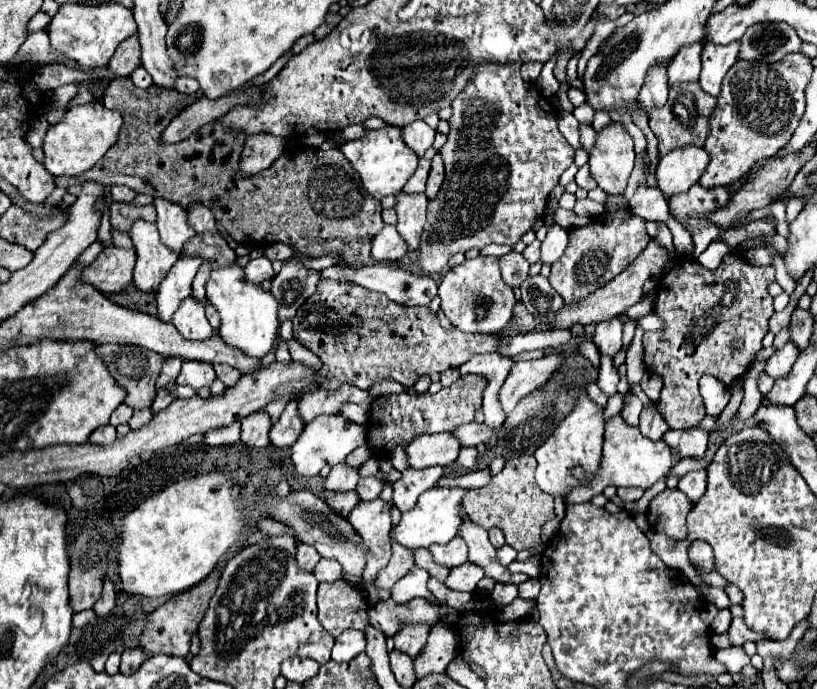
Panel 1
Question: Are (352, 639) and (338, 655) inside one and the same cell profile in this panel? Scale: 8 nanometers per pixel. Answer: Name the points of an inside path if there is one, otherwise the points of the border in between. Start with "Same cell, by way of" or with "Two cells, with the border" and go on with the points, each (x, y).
Same cell, by way of (349, 650)

